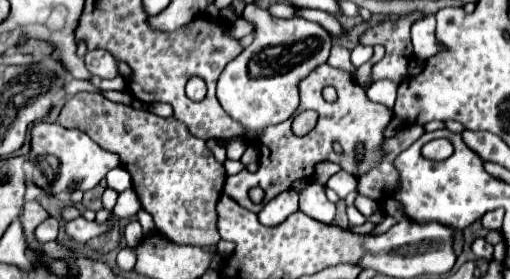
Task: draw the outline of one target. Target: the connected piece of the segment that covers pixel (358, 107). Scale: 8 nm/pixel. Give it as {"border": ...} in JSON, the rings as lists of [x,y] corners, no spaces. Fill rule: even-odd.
{"border":[[[326,63],[316,67],[308,77],[304,77],[300,81],[300,107],[296,109],[296,113],[306,111],[306,109],[314,109],[318,111],[318,123],[316,127],[304,135],[298,137],[292,131],[292,117],[282,121],[280,125],[268,127],[268,131],[262,133],[260,141],[258,141],[258,149],[260,149],[260,169],[258,173],[250,173],[250,171],[242,171],[238,175],[230,175],[226,179],[224,185],[224,193],[228,193],[236,203],[240,203],[244,209],[252,211],[252,213],[260,213],[262,207],[274,199],[278,193],[290,189],[290,183],[294,179],[308,179],[312,175],[312,169],[318,161],[336,161],[338,165],[342,165],[348,173],[356,175],[358,173],[358,161],[356,161],[356,147],[362,145],[364,153],[368,153],[368,171],[372,167],[376,167],[376,163],[380,163],[380,159],[384,159],[384,131],[392,121],[392,111],[384,105],[378,103],[370,103],[366,99],[366,93],[362,87],[358,87],[348,73],[328,67]],[[332,85],[338,93],[338,99],[334,103],[324,101],[322,97],[322,87]],[[334,143],[340,143],[340,147],[344,149],[344,155],[336,155],[334,153]],[[250,187],[262,187],[266,197],[262,203],[254,205],[248,199],[248,189]]]}

